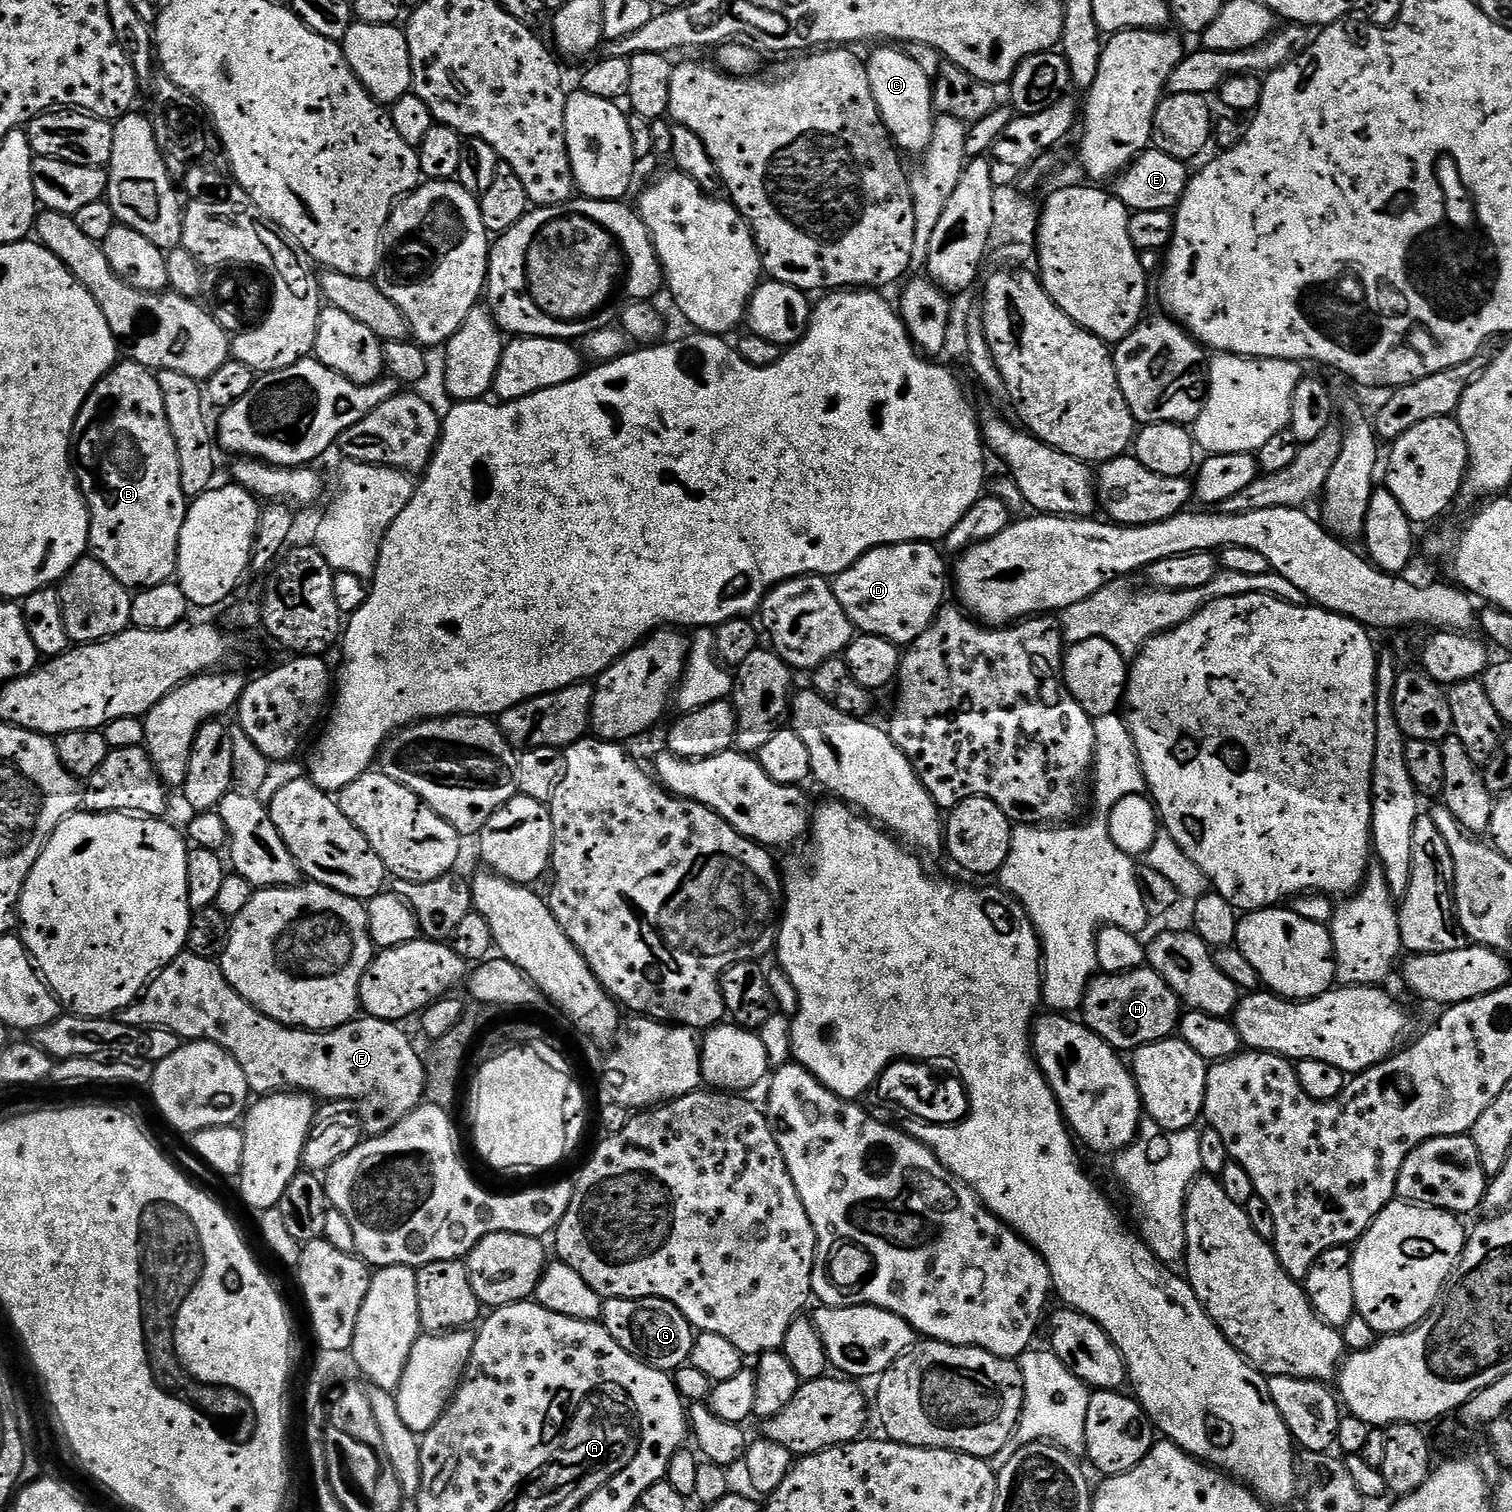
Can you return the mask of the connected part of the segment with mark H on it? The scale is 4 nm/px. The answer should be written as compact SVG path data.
M1153 968L1093 976L1084 991L1082 1023L1117 1050L1135 1050L1150 1042L1167 1040L1179 1029L1182 1001Z

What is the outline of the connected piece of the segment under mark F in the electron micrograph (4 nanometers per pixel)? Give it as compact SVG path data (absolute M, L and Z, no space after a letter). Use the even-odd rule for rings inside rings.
M187 950L175 956L157 976L152 977L142 995L131 1006L121 1010L118 1018L126 1026L135 1028L165 1028L178 1034L184 1042L209 1040L211 1044L217 1044L232 1055L238 1066L242 1066L248 1091L257 1097L288 1089L315 1094L324 1102L351 1100L358 1105L360 1123L368 1136L380 1136L389 1132L398 1126L398 1122L402 1122L402 1118L419 1108L425 1099L424 1060L421 1053L419 1056L412 1049L412 1044L408 1041L407 1034L400 1029L403 1027L399 1023L364 1016L343 1024L340 1028L329 1028L326 1032L290 1028L287 1024L279 1024L262 1014L253 1004L246 1003L232 989L217 961L198 958Z

